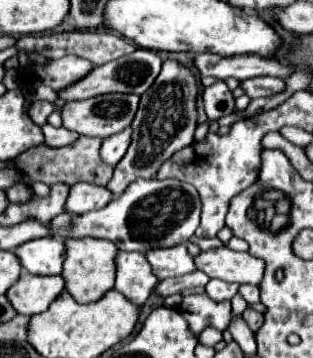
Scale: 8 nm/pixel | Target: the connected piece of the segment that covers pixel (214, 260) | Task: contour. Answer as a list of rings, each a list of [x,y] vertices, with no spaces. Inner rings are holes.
[[[226,246],[212,248],[194,256],[196,270],[206,272],[210,278],[238,284],[260,284],[264,274],[264,262],[248,252],[232,252]]]

